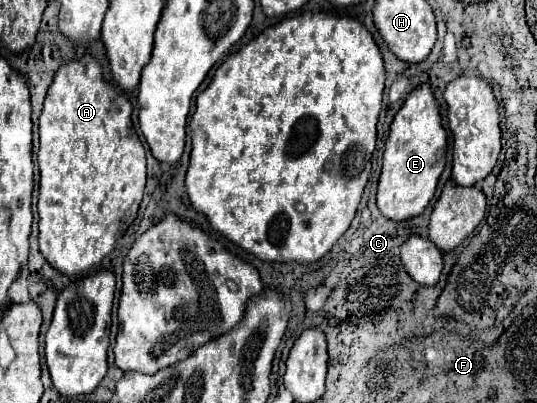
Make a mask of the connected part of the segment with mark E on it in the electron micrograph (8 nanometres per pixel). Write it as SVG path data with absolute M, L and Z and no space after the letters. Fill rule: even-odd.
M423 83L409 93L389 129L389 139L383 153L383 171L377 189L377 207L381 213L393 221L405 221L421 215L435 195L439 175L445 169L445 155L447 133L441 125L439 103L431 85Z

